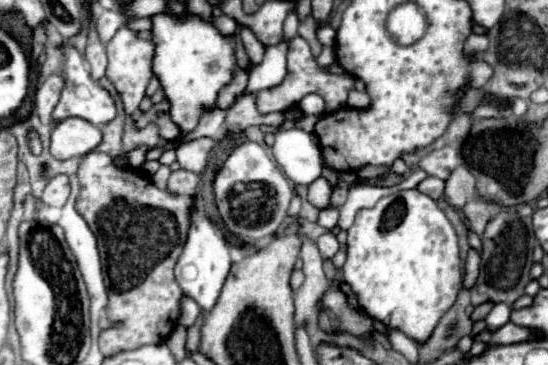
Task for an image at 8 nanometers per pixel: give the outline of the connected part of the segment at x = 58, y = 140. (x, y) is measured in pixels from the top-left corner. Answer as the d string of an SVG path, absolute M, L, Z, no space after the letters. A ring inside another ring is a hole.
M66 118L52 132L50 154L58 160L84 156L102 142L102 130L80 118Z

